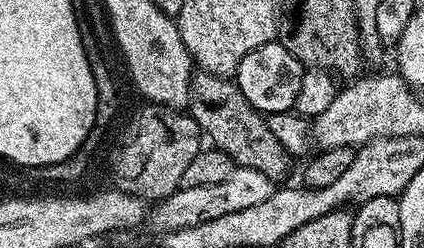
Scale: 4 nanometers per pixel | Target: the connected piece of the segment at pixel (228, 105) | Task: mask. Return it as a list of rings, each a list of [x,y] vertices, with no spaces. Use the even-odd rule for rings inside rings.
[[[198,70],[189,82],[187,111],[201,126],[204,138],[208,142],[210,139],[216,150],[227,153],[236,166],[259,169],[259,173],[267,173],[267,177],[274,181],[281,181],[288,173],[291,157],[287,149],[283,149],[275,133],[271,133],[268,118],[250,105],[232,78],[220,79]]]

